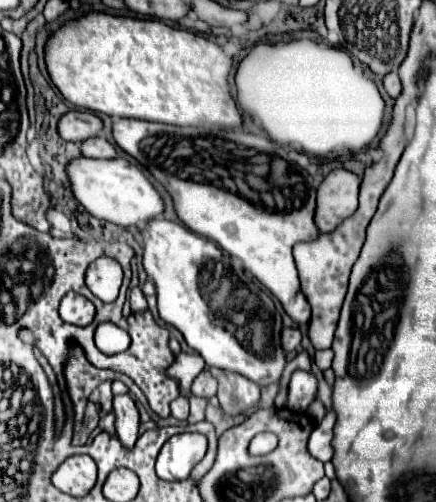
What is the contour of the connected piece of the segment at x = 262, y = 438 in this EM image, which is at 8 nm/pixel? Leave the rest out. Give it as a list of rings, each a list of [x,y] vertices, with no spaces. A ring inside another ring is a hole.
[[[259,433],[249,445],[249,453],[251,455],[265,455],[265,453],[273,451],[275,445],[277,445],[277,437],[273,437],[271,433]]]

